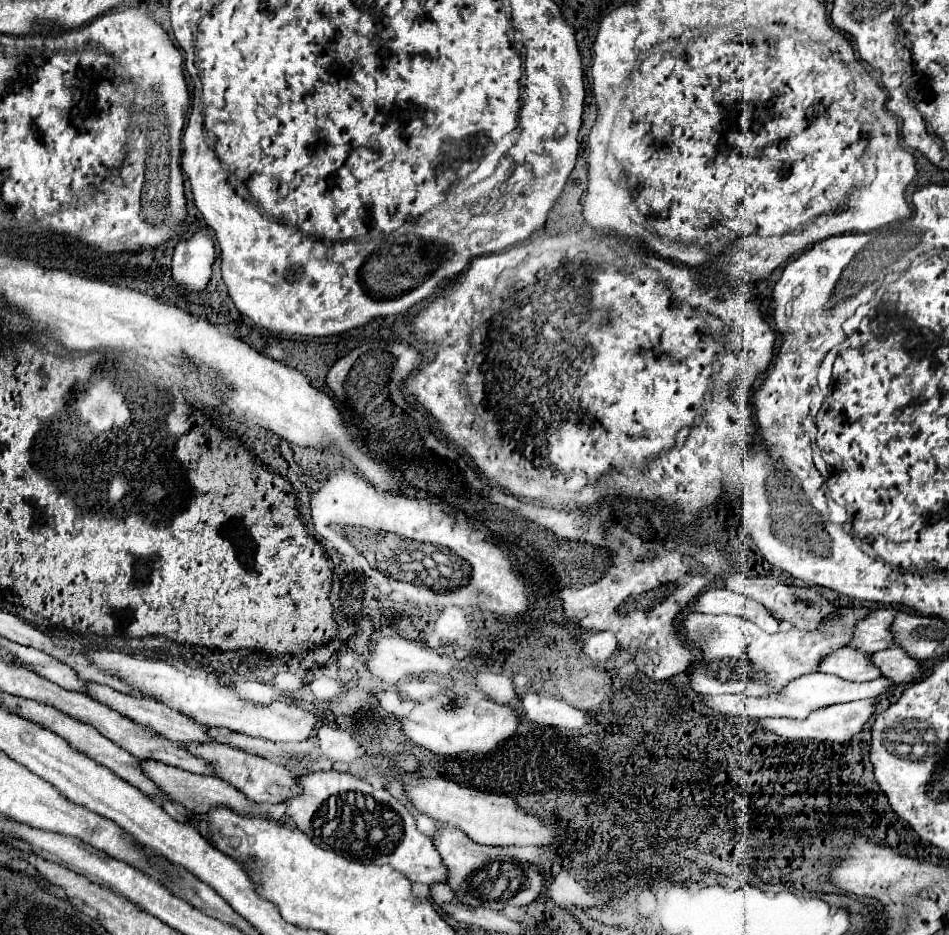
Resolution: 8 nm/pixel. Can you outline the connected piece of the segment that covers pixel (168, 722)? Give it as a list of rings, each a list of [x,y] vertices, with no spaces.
[[[90,684],[88,686],[88,694],[94,700],[98,700],[98,702],[102,702],[102,704],[118,710],[120,714],[124,714],[124,716],[128,716],[128,718],[132,718],[132,720],[136,720],[136,722],[140,722],[140,724],[156,730],[158,734],[164,734],[170,740],[178,740],[178,742],[184,742],[184,744],[190,744],[190,742],[198,742],[198,744],[214,742],[214,738],[208,734],[208,728],[206,726],[202,726],[200,722],[194,722],[192,718],[186,718],[186,716],[178,714],[176,710],[170,710],[170,708],[162,706],[160,702],[144,700],[144,698],[132,698],[132,696],[126,696],[122,692],[112,690],[110,686],[100,686],[100,684]]]

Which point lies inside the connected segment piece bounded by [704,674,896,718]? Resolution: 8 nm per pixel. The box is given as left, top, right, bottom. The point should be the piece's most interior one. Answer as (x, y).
(802, 696)

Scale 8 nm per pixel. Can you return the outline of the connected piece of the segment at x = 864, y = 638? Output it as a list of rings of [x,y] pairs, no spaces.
[[[882,608],[882,610],[870,612],[870,616],[858,622],[854,630],[852,646],[868,652],[894,648],[896,642],[894,642],[894,636],[890,634],[890,624],[894,622],[894,614],[898,614],[898,610],[894,608]]]

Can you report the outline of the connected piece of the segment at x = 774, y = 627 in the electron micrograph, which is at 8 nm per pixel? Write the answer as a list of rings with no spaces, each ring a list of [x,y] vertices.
[[[710,588],[698,596],[694,602],[696,612],[704,614],[734,614],[758,624],[766,632],[778,632],[778,622],[768,614],[768,610],[756,600],[736,594],[726,588]]]

